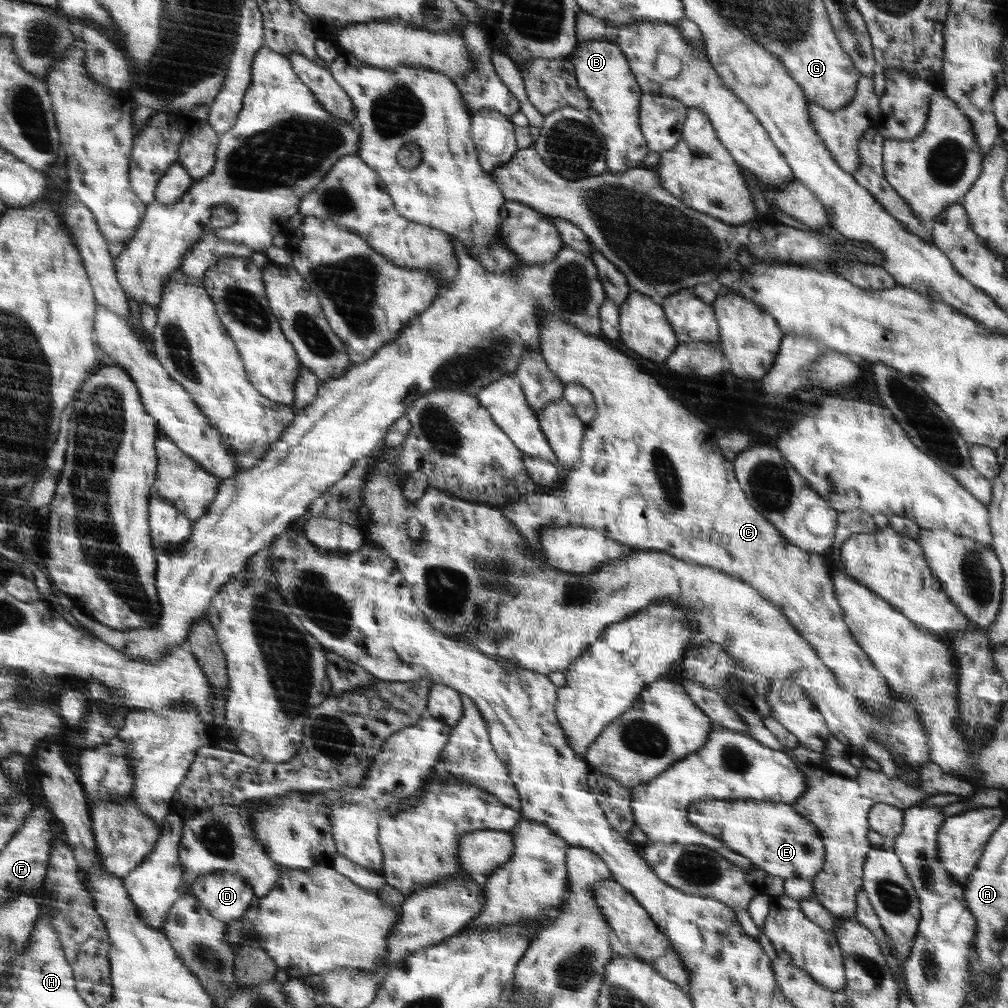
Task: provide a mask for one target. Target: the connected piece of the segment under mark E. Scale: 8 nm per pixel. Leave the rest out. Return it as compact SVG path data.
M752 799L700 800L689 806L692 824L708 836L723 839L728 848L750 858L757 868L782 879L812 880L823 869L826 847L823 838L807 818L788 803Z

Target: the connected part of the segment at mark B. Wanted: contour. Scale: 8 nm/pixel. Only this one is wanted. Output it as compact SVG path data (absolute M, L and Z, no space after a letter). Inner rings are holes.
M604 40L578 42L577 48L570 56L575 66L575 76L579 88L586 92L590 100L590 108L586 111L595 128L602 133L606 142L608 172L622 174L640 164L648 149L646 141L640 134L638 124L638 106L640 102L640 86L631 70L626 55L616 43Z

